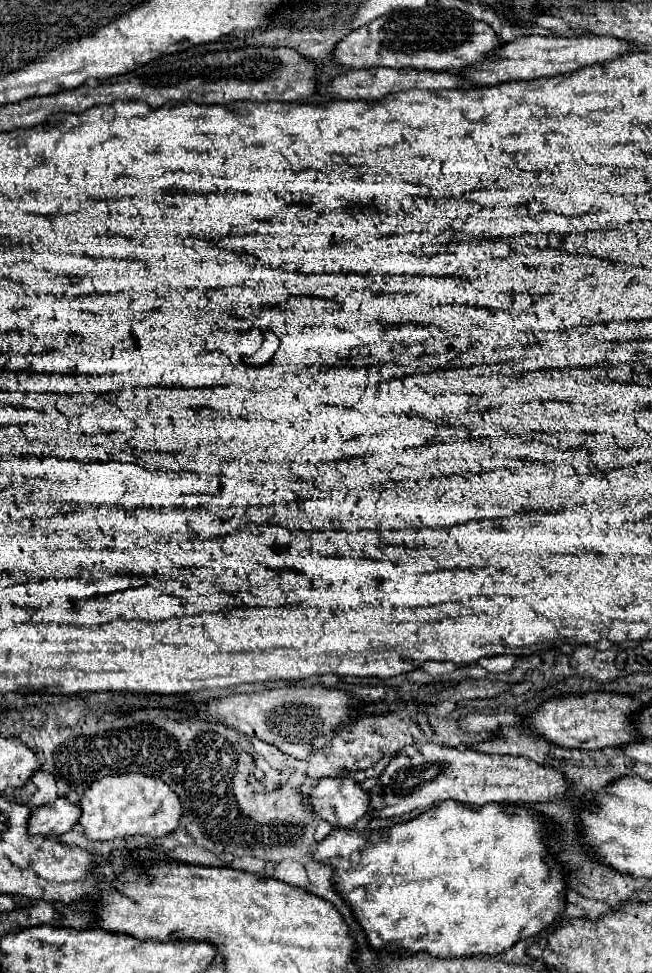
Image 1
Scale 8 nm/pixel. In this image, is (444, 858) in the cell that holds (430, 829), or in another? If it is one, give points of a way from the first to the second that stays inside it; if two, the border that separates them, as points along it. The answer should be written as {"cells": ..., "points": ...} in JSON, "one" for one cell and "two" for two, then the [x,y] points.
{"cells":"one","points":[[440,844]]}

